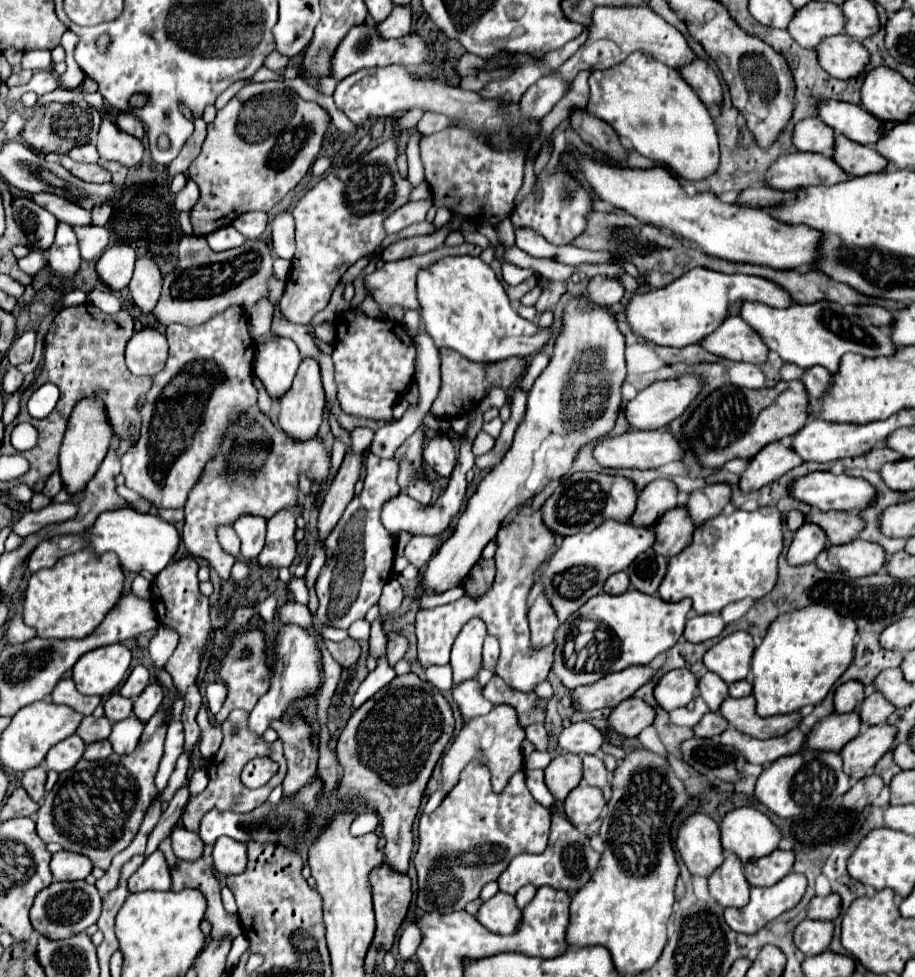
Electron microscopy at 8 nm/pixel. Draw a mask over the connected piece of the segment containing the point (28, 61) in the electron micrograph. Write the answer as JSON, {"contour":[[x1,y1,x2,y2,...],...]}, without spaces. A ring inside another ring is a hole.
{"contour":[[37,49,37,51,27,51,23,55,23,67,41,71,41,69,51,69,51,51,49,49]]}

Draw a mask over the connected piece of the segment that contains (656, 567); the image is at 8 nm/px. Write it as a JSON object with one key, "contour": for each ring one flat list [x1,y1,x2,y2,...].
{"contour":[[655,551,641,553,627,569,631,585,647,595,655,595,665,573,667,573,667,557,661,557]]}

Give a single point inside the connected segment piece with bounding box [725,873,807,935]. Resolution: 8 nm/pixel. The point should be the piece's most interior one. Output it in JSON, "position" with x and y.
{"position":[766,903]}

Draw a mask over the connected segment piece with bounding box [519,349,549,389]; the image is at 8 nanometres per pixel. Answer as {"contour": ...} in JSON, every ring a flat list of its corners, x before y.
{"contour":[[541,349,539,353,535,353,533,359,531,359,531,363,529,363,529,367,527,367,527,375,519,381,519,387,529,389,533,385,535,377,547,367,547,363,549,363,549,349]]}

